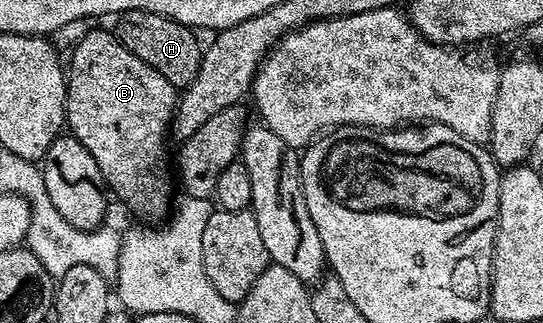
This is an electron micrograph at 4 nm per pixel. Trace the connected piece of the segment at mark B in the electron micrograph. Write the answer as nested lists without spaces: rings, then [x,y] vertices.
[[[96,28],[93,32],[88,32],[76,45],[72,48],[72,61],[66,64],[66,79],[68,81],[68,101],[64,107],[66,117],[66,128],[71,135],[78,138],[78,142],[82,142],[82,146],[86,146],[86,150],[90,150],[90,155],[94,157],[94,162],[98,162],[98,170],[104,176],[105,185],[109,189],[116,191],[116,196],[133,212],[136,216],[141,216],[141,221],[156,222],[159,216],[164,216],[168,212],[168,196],[164,192],[144,192],[147,188],[152,188],[156,184],[156,179],[160,176],[160,171],[164,168],[164,139],[167,141],[170,136],[172,127],[172,116],[176,113],[176,102],[178,99],[178,90],[170,82],[166,82],[166,78],[162,78],[162,74],[158,74],[158,70],[154,70],[154,66],[146,66],[146,62],[142,62],[142,58],[138,58],[134,54],[130,54],[130,50],[126,50],[126,46],[122,46],[122,42],[118,42],[115,31],[108,30],[103,32],[102,29]]]

